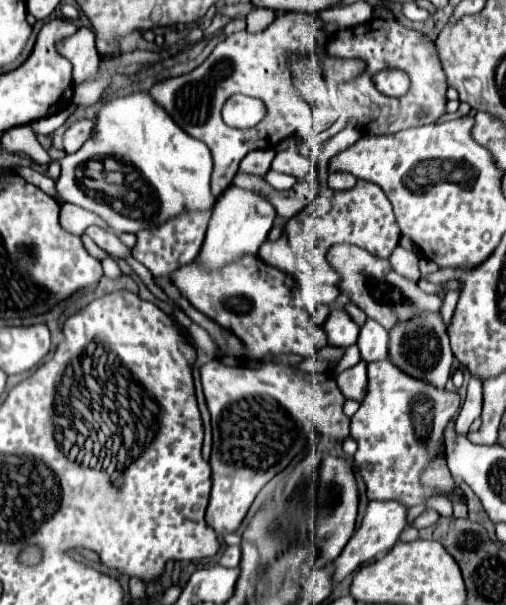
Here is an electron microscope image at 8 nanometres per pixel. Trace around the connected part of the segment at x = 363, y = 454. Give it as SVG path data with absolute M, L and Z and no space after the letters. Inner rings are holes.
M391 360L369 362L367 374L367 396L357 414L351 418L351 436L359 444L355 468L367 486L367 498L395 500L405 506L423 504L431 496L447 496L467 502L459 484L455 484L451 494L421 484L423 470L443 452L443 428L459 410L459 394L437 390L427 382L419 382L397 370Z

